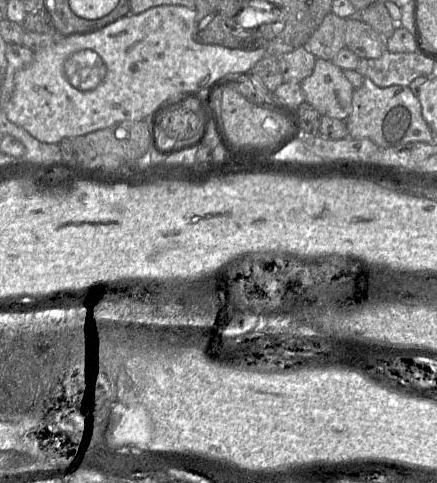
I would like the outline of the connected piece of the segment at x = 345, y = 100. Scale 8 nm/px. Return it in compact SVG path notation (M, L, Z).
M316 58L312 73L300 85L305 101L321 116L345 120L349 115L354 87L331 60Z

